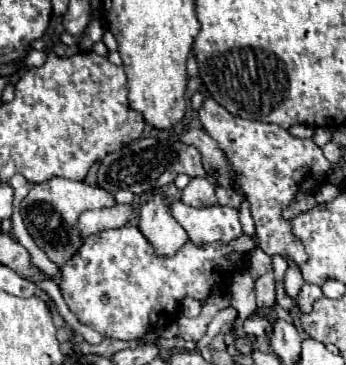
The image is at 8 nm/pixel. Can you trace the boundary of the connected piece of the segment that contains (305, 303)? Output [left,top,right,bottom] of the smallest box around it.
[296,283,322,313]

